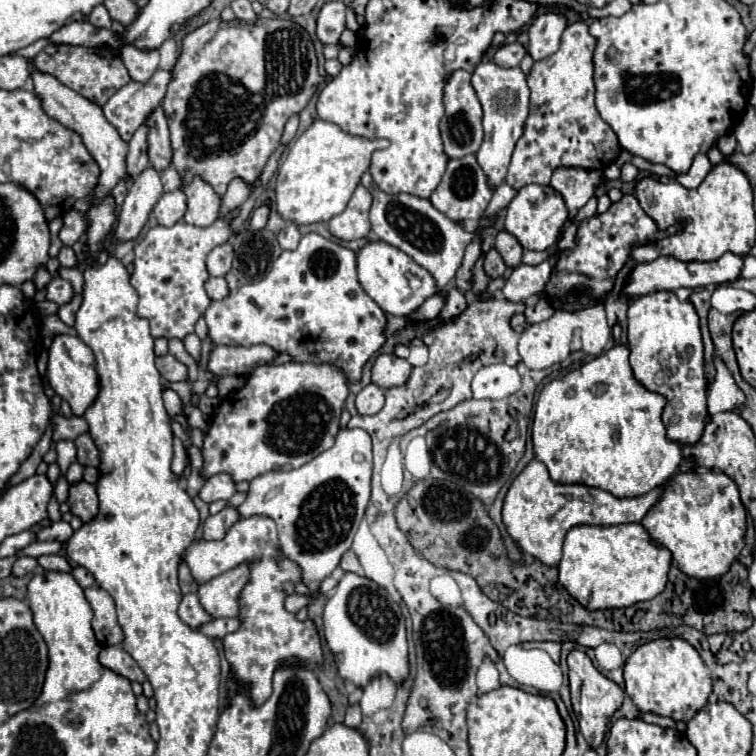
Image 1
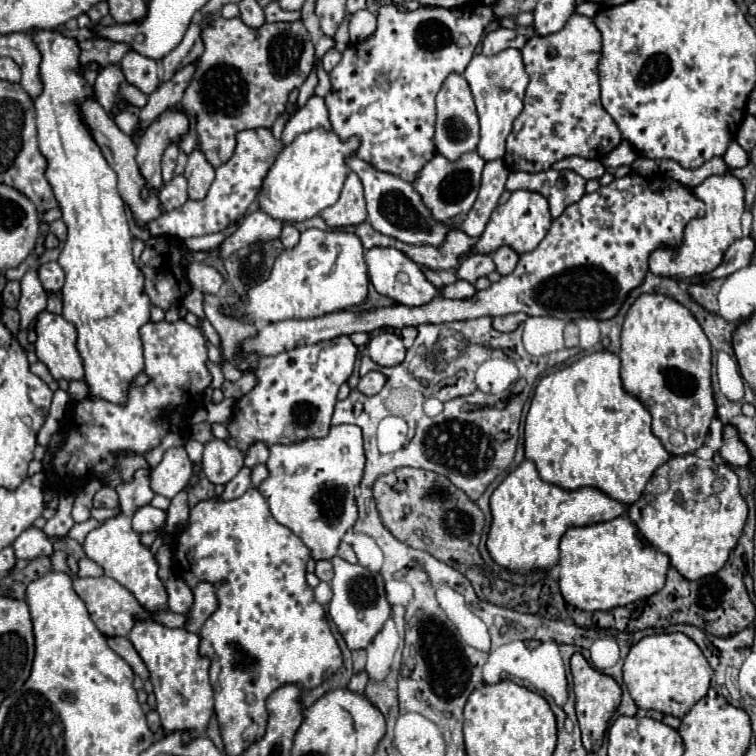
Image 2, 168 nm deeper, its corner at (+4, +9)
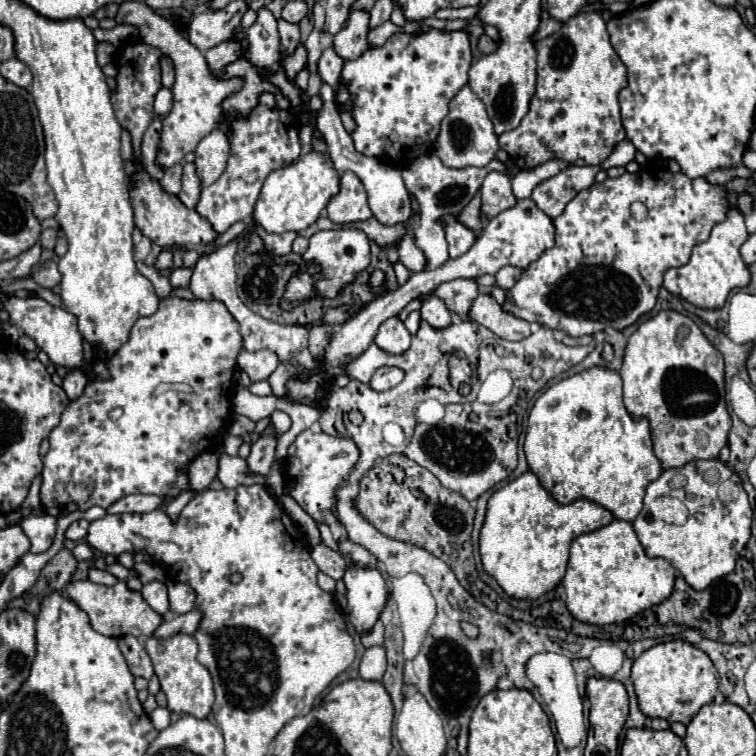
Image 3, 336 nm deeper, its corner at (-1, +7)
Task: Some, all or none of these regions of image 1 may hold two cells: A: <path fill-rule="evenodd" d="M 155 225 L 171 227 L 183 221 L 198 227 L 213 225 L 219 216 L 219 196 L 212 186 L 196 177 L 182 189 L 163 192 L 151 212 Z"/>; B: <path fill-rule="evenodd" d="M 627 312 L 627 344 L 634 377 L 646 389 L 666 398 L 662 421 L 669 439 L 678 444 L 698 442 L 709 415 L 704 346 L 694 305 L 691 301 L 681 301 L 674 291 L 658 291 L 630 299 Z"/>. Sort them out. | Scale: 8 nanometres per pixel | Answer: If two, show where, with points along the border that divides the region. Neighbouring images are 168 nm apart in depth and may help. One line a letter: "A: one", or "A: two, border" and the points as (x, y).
A: two, border (182, 188), (186, 198), (183, 220)
B: one

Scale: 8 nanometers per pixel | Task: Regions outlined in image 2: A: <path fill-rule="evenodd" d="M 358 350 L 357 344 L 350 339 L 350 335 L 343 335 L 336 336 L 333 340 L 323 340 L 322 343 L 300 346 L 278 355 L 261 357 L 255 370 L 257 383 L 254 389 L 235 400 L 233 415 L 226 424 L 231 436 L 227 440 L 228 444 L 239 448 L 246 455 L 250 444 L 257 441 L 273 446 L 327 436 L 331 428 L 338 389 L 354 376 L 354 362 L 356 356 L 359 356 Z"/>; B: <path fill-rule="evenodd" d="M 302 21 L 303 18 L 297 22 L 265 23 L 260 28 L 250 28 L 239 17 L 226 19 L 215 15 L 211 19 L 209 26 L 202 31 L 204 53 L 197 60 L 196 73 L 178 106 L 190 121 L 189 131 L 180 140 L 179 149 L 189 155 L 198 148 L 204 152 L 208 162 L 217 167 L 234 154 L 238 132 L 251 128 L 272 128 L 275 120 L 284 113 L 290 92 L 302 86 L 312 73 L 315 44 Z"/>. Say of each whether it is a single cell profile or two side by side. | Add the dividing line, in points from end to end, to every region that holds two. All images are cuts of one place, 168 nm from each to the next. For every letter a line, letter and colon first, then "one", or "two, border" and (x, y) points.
A: one
B: one

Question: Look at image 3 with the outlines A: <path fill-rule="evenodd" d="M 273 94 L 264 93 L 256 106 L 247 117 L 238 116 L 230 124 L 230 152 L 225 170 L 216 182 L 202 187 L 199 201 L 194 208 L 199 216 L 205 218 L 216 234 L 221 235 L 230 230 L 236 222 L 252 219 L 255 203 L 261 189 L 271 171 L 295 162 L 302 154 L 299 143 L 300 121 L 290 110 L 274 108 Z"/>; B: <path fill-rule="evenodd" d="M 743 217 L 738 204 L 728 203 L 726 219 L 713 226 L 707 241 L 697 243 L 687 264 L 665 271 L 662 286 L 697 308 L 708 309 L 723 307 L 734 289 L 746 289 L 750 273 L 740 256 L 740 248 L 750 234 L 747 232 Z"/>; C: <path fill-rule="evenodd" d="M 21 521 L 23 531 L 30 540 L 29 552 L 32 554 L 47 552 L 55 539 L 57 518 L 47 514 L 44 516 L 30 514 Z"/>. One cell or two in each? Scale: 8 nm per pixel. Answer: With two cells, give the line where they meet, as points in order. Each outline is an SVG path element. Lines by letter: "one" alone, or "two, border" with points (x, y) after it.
A: one
B: one
C: one

